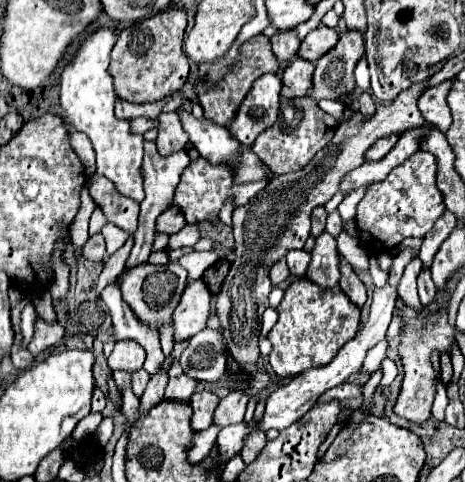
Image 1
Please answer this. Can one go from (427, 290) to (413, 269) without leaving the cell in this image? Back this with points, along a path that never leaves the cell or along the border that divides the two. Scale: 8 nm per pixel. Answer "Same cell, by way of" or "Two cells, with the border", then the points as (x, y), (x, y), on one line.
Two cells, with the border (423, 269), (420, 272), (420, 275), (417, 279), (417, 289), (420, 297), (420, 302), (422, 302), (422, 304), (425, 307)

